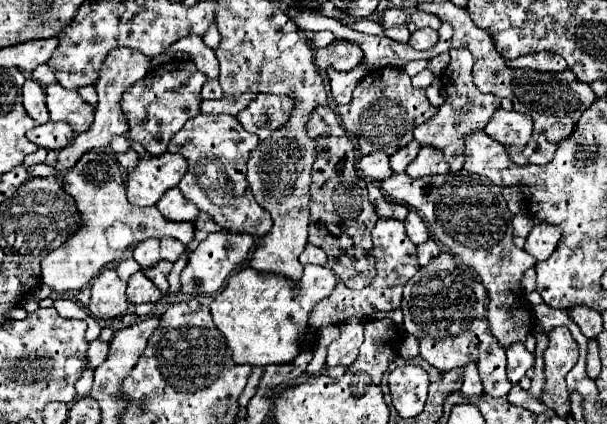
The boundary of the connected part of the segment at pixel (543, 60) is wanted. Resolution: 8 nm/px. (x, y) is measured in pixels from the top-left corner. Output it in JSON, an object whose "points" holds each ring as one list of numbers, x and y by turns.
{"points":[[536,52,506,62,510,68,532,68,540,72,560,72,566,68,566,60,554,52]]}

